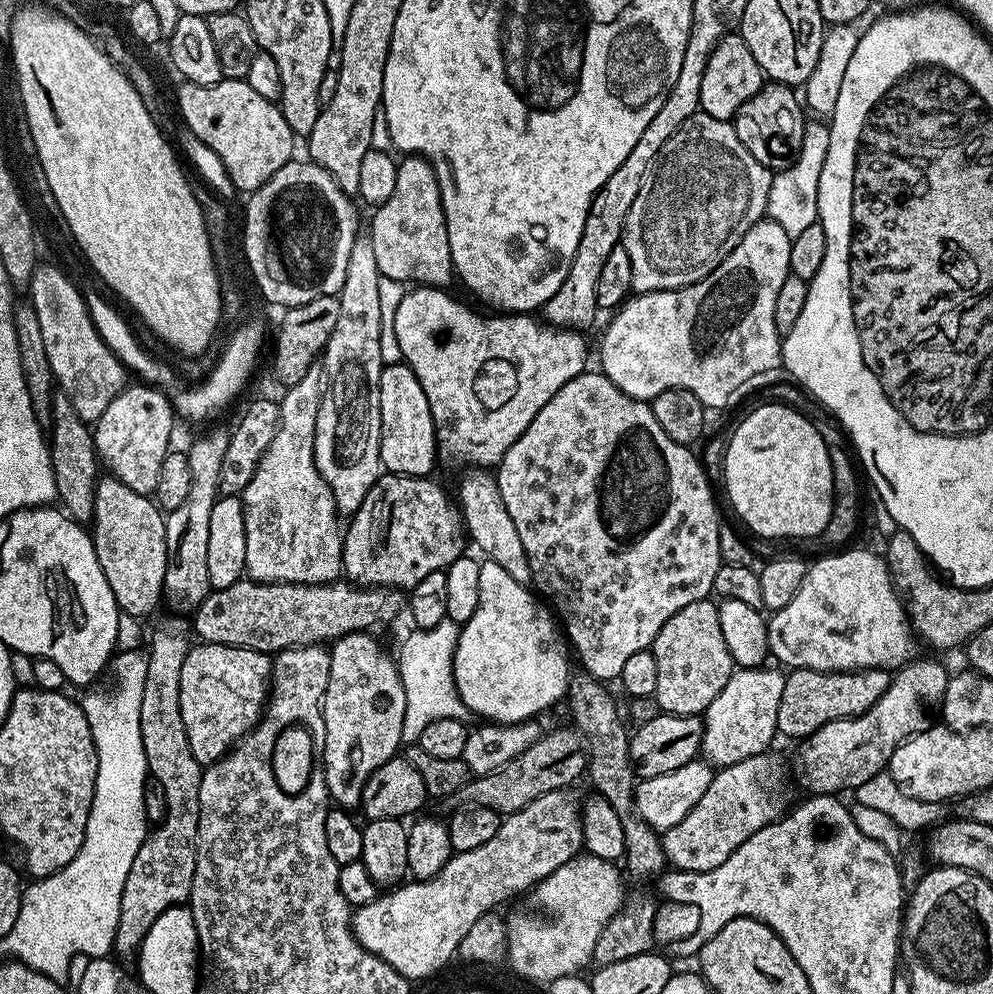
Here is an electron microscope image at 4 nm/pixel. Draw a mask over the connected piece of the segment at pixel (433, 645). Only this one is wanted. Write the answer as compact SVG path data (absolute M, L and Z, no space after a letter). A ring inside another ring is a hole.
M446 619L433 628L416 628L405 638L400 656L398 652L400 677L406 690L406 718L402 722L402 741L419 741L422 730L426 730L430 722L438 722L438 718L464 720L469 715L468 708L458 694L452 673L460 629L461 625Z

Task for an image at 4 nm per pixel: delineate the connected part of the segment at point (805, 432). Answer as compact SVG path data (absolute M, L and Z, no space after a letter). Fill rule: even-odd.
M761 402L736 429L731 429L729 444L724 456L724 476L722 488L728 491L728 500L732 508L744 519L744 524L752 532L760 536L769 536L772 540L780 540L785 536L788 540L808 540L811 536L823 537L826 526L832 517L832 467L830 466L830 454L828 453L829 441L811 424L809 417L803 411L797 411L785 403Z

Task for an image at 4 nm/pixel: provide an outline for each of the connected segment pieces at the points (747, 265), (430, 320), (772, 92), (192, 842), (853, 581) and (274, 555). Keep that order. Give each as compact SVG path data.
M767 218L759 220L754 226L750 226L750 230L746 230L746 234L742 238L742 242L738 242L738 246L734 246L734 250L730 250L730 254L726 254L723 262L716 267L713 272L706 274L706 278L702 278L698 282L694 282L685 288L675 288L669 292L645 292L636 294L631 297L615 313L616 316L608 324L608 329L604 332L604 337L600 340L600 364L599 371L610 378L610 382L614 382L614 386L618 386L618 390L622 390L626 394L630 394L630 398L635 400L647 400L651 402L655 396L662 394L662 390L670 390L671 388L684 388L690 394L694 394L694 398L698 398L703 402L705 409L724 408L728 404L728 399L739 390L743 384L751 382L755 376L760 376L763 372L772 372L782 364L782 334L778 330L778 326L774 326L774 302L778 299L778 289L781 288L782 282L786 282L789 276L788 267L790 266L790 246L792 245L792 237L788 236L782 226L778 226L778 222Z
M416 286L411 290L405 291L402 303L398 305L398 314L394 314L394 334L398 334L398 346L402 346L404 355L403 363L408 364L414 370L418 382L422 382L422 390L426 390L426 402L430 402L430 414L434 418L436 427L436 447L439 455L448 460L457 460L463 466L496 466L499 465L501 458L518 442L518 438L534 422L538 410L562 390L566 382L573 380L575 376L585 371L588 360L588 348L584 345L584 340L579 331L570 328L553 328L551 324L541 323L535 315L532 314L492 314L487 320L484 316L479 316L472 308L467 308L460 300L455 300L451 296L451 291L443 288L433 288L431 286Z
M765 82L758 94L754 94L750 102L746 102L736 111L734 127L738 134L738 142L742 142L742 146L746 146L746 150L750 150L750 154L754 154L754 158L758 158L758 162L762 162L764 168L779 170L785 167L786 160L783 160L774 142L800 149L806 123L804 112L806 113L805 105L795 87Z
M172 616L169 620L164 620L152 632L152 648L148 652L148 669L146 670L146 686L142 686L142 714L140 721L142 722L142 746L146 750L146 762L148 763L148 771L150 776L162 782L162 787L166 790L166 808L168 810L164 820L157 823L155 827L149 831L144 845L138 850L138 855L134 858L134 866L130 866L130 874L126 874L126 886L122 886L122 906L120 907L120 917L118 918L118 930L116 931L115 951L121 952L124 956L135 957L140 950L140 944L146 938L146 934L150 930L150 926L154 926L154 922L166 910L178 908L189 903L192 895L192 883L194 882L194 866L196 865L196 847L198 846L198 838L200 837L200 807L198 806L198 786L200 785L200 774L202 766L194 758L194 753L190 751L190 738L186 738L186 726L182 726L182 702L180 701L180 687L182 686L182 664L186 662L186 654L190 647L190 639L188 640L188 632L190 636L190 624L178 617Z
M849 547L828 554L832 556L822 557L817 564L813 563L806 578L802 578L802 586L798 586L798 594L794 594L790 606L767 617L768 651L773 661L781 660L776 662L788 670L813 668L819 672L855 672L865 668L895 670L904 667L917 655L918 640L913 633L904 602L892 583L885 557L875 556L867 552L867 547L861 547Z
M315 366L297 384L287 388L283 393L285 395L284 397L279 397L280 421L278 422L278 430L274 434L274 442L270 442L266 454L260 459L260 465L256 467L254 478L244 487L242 493L244 517L246 518L246 566L244 567L244 571L247 579L256 580L259 584L331 584L341 579L344 570L342 524L336 521L338 519L338 513L336 503L334 502L334 494L330 490L330 486L326 486L326 482L318 470L314 456L314 434L318 426L318 410L324 397L324 386L325 381L322 379L321 369Z

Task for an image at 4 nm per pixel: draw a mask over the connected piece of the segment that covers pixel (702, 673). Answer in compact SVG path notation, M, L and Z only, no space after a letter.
M715 599L690 602L690 606L682 606L662 630L658 630L656 641L650 651L658 662L658 690L654 704L661 713L669 716L700 716L722 694L722 686L732 676L734 665L730 658L730 650L726 648L726 638L722 638L722 626L718 622L718 604Z

